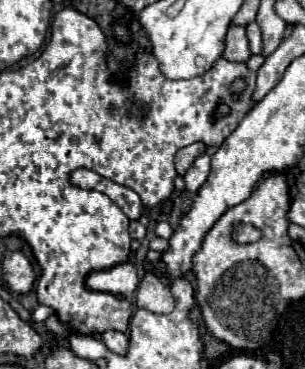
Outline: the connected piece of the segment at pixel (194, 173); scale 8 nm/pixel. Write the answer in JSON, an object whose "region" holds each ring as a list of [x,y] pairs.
{"region":[[[190,168],[188,170],[188,176],[184,178],[184,182],[186,182],[186,190],[188,192],[192,192],[192,194],[196,194],[202,186],[204,186],[204,182],[206,182],[206,178],[208,178],[208,172],[210,172],[210,168]]]}

